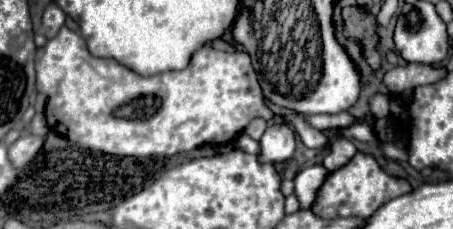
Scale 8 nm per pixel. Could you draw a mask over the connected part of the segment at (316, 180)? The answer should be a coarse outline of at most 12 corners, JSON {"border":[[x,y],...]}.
{"border":[[310,166],[296,174],[302,208],[310,208],[328,170]]}

